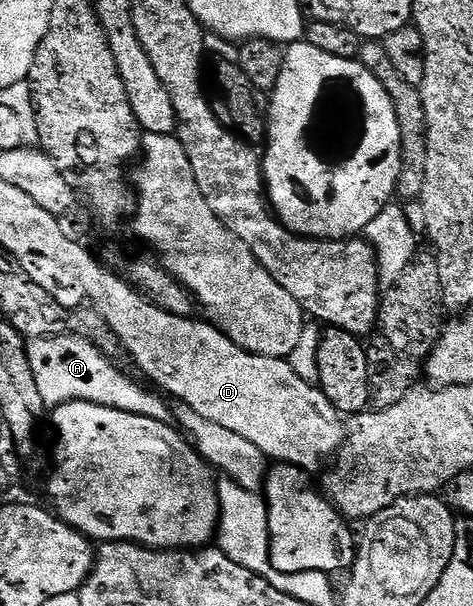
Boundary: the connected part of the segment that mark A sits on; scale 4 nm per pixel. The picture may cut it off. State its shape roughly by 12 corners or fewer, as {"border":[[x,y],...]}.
{"border":[[35,337],[26,350],[47,407],[69,401],[171,420],[86,337]]}

